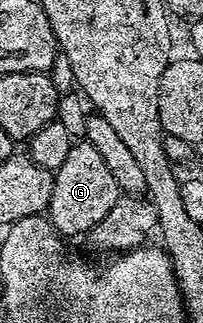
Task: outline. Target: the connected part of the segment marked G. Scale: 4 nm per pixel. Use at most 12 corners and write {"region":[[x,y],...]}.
{"region":[[73,141],[46,217],[87,235],[121,198],[98,148]]}

